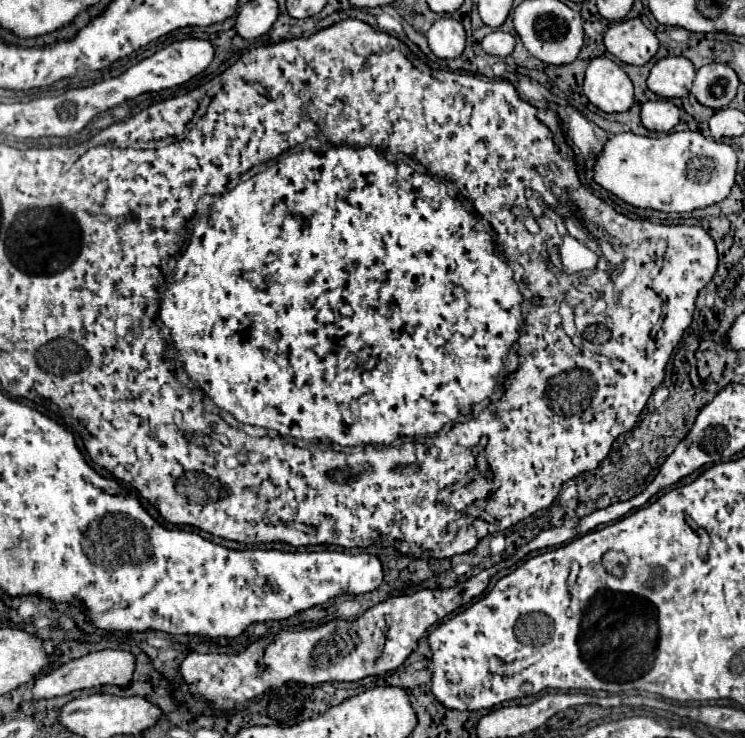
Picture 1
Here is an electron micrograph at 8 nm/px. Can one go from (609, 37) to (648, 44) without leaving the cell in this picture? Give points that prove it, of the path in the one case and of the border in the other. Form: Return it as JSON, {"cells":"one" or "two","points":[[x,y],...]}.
{"cells":"one","points":[[628,38]]}

